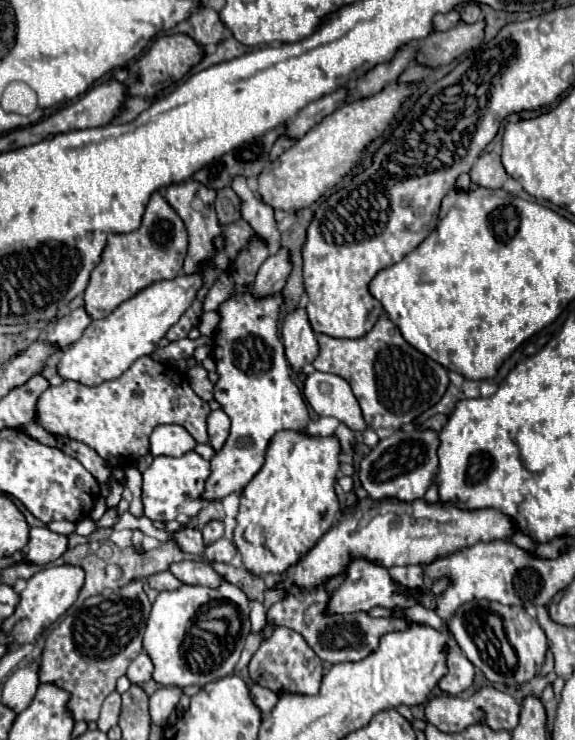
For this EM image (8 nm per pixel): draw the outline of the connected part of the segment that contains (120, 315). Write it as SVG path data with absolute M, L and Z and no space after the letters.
M179 275L171 281L157 281L137 293L135 297L121 303L111 315L91 325L83 331L81 339L75 341L61 353L57 373L67 381L77 381L87 387L101 385L103 381L119 379L139 357L151 355L161 337L169 331L171 325L179 321L185 309L195 299L197 289L201 287L201 275Z

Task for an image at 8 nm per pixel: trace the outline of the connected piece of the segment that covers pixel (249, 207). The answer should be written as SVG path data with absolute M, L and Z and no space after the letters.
M237 177L231 183L231 189L239 195L241 199L241 217L257 231L257 235L273 249L275 243L279 243L281 235L277 229L277 223L273 219L273 209L249 189L245 177Z

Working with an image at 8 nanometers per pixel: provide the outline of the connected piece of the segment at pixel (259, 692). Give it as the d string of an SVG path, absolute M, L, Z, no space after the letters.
M251 685L251 699L253 699L253 703L261 709L261 713L267 715L267 713L271 713L271 709L275 707L275 703L277 703L279 697L277 697L273 691L265 689L265 687Z

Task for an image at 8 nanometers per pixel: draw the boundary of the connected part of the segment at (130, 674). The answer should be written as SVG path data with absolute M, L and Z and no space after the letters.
M141 653L131 661L131 665L127 669L127 679L135 685L141 685L151 679L151 671L153 671L151 659L147 657L147 653Z

